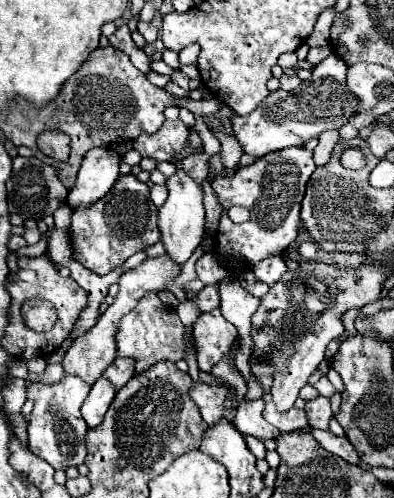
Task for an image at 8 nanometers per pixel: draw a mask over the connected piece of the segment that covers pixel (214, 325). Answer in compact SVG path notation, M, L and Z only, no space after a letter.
M215 309L209 313L201 313L201 317L193 325L193 337L199 369L209 373L213 365L229 353L233 341L237 339L237 329L221 315L219 309Z

